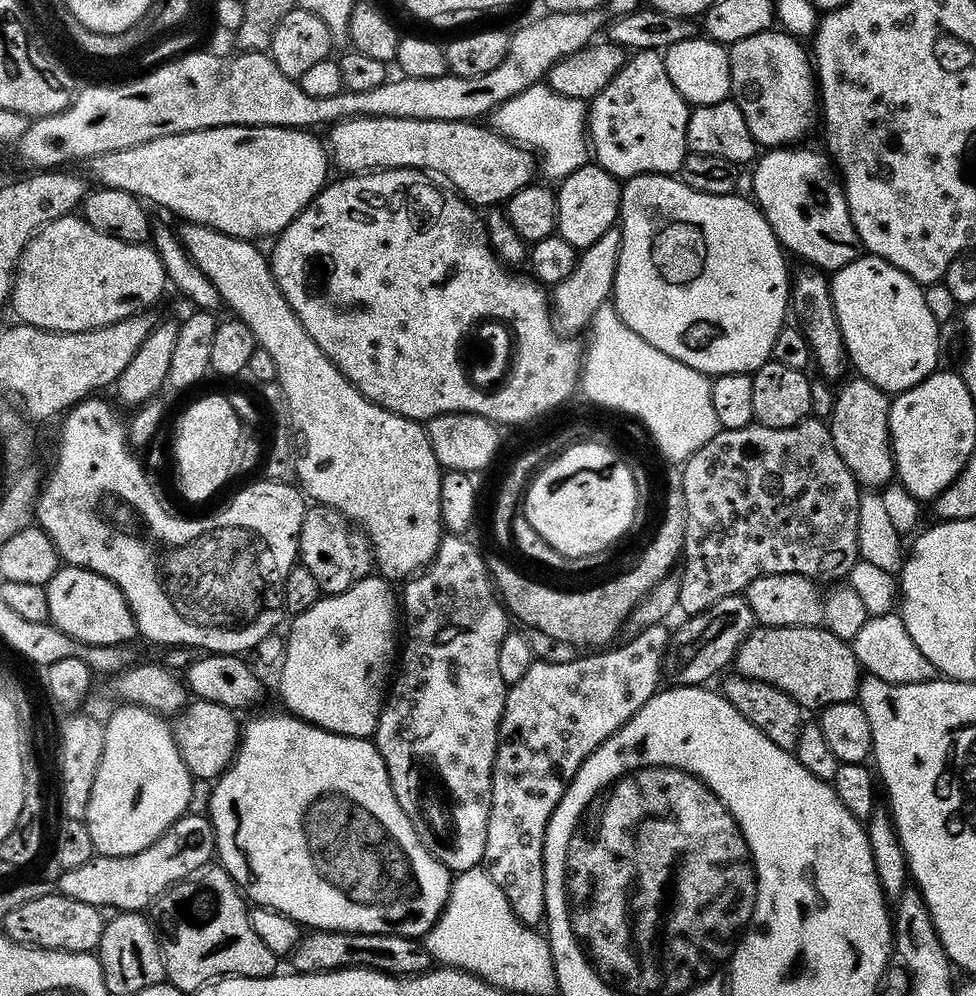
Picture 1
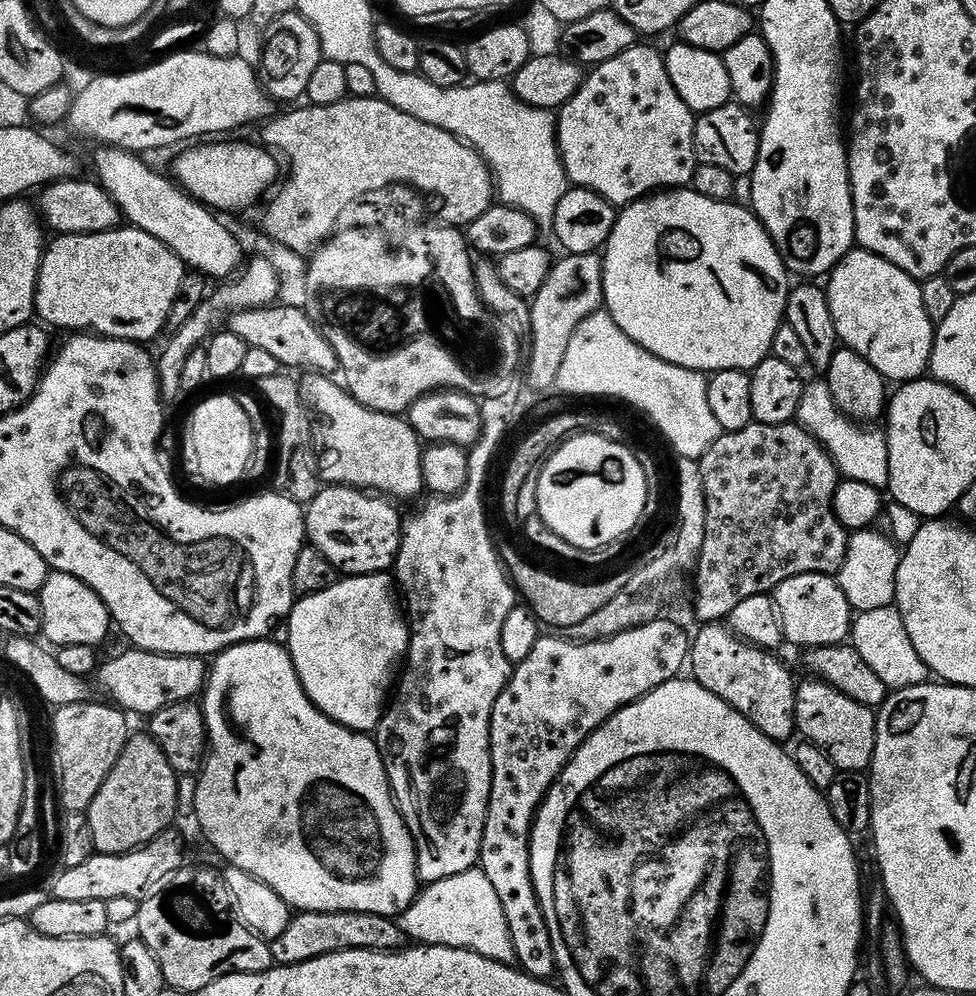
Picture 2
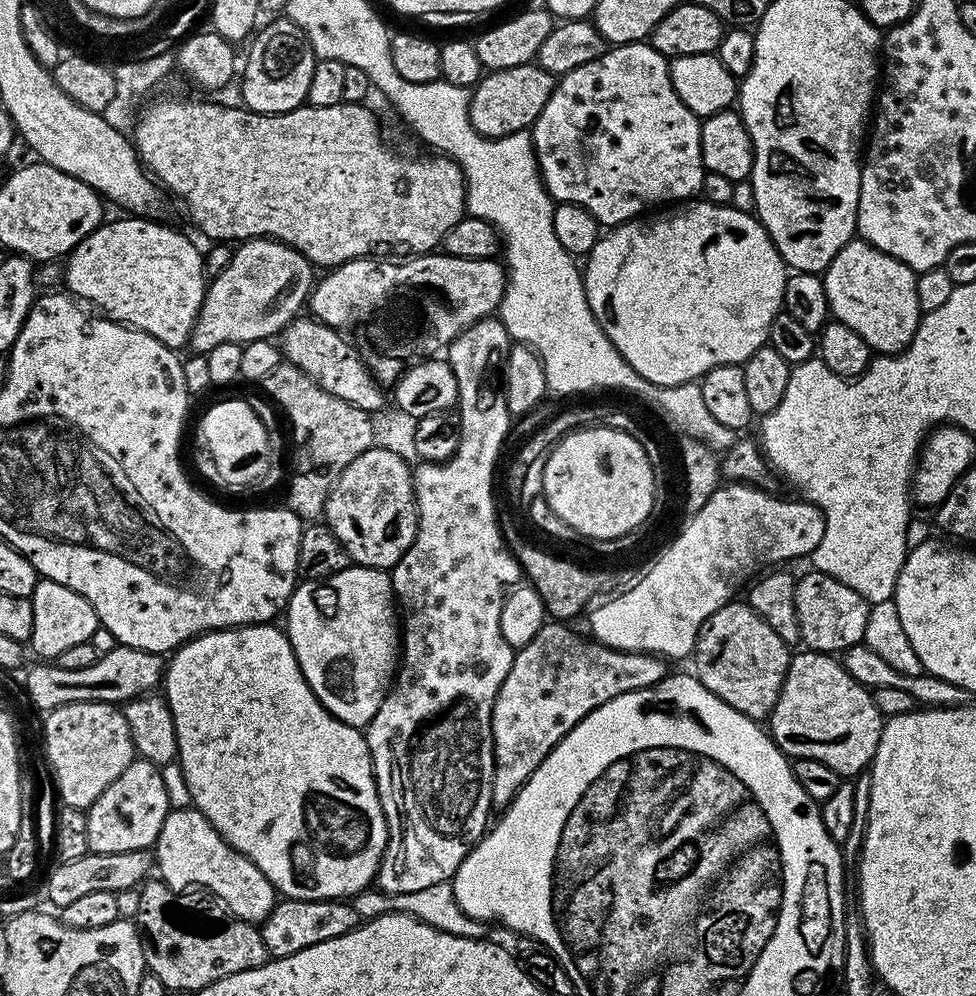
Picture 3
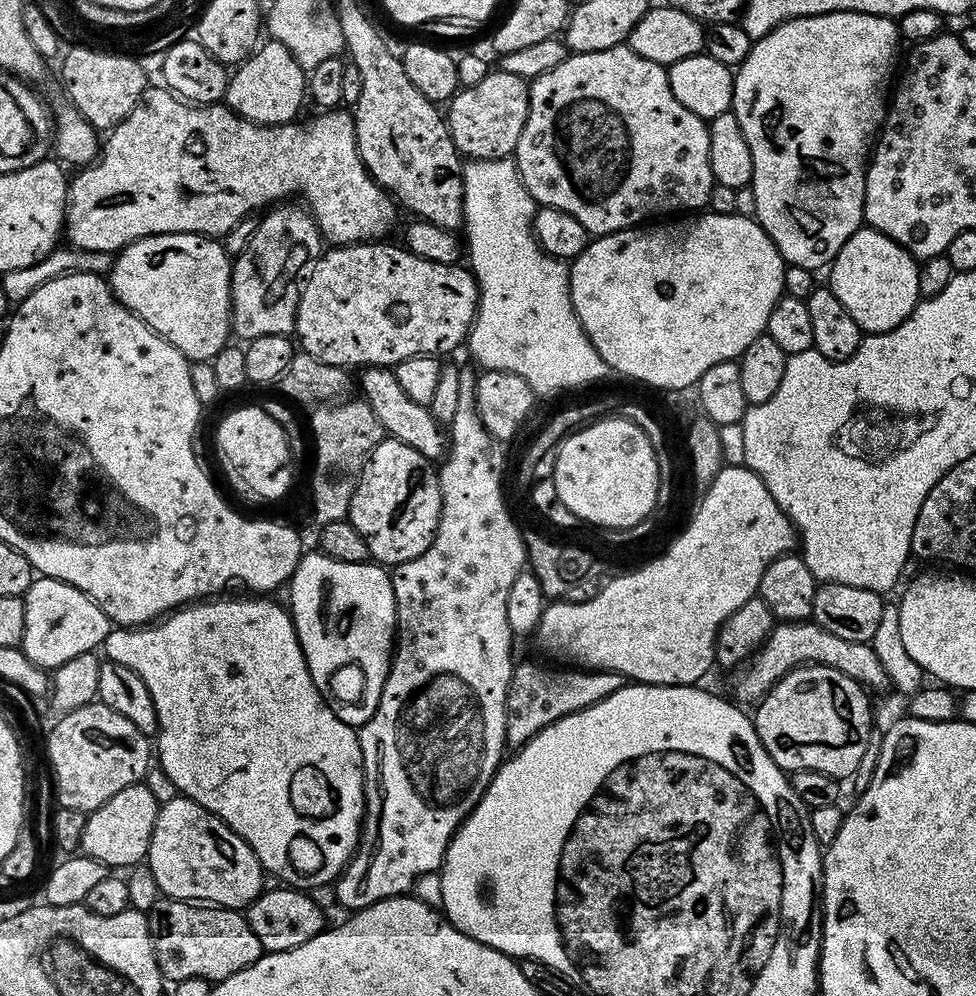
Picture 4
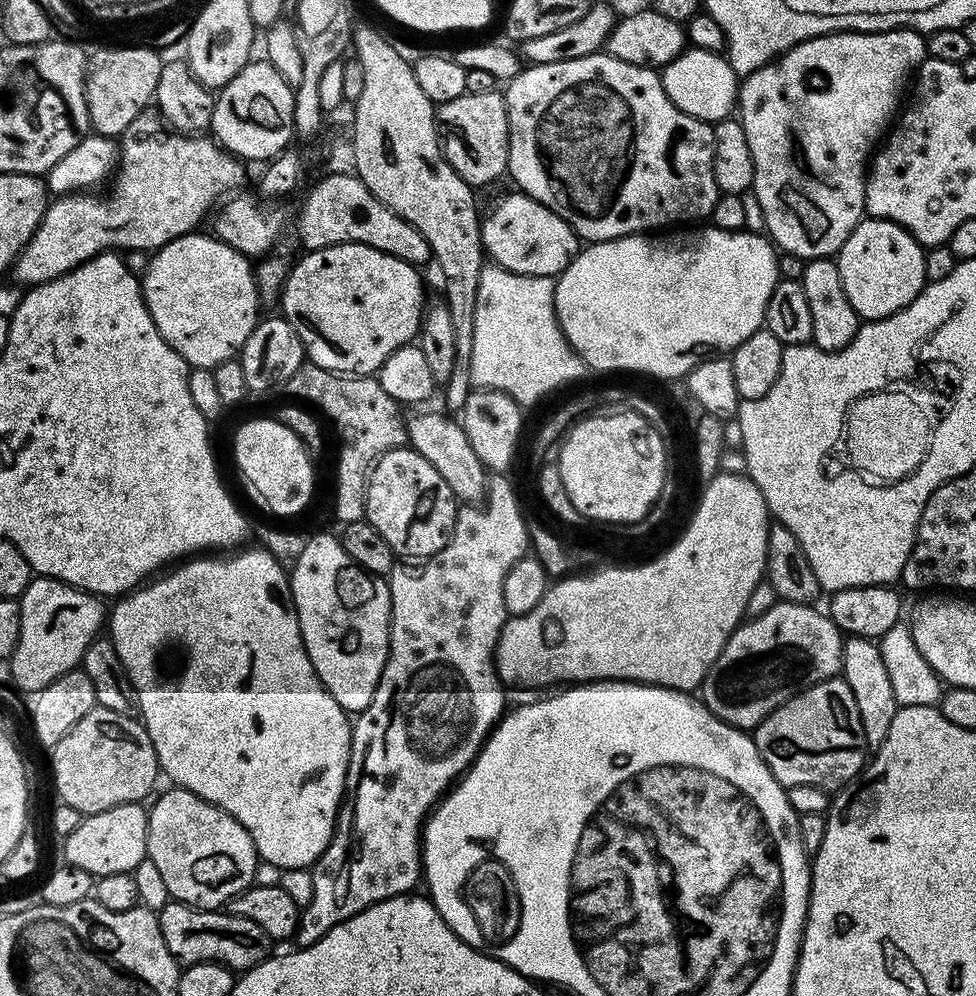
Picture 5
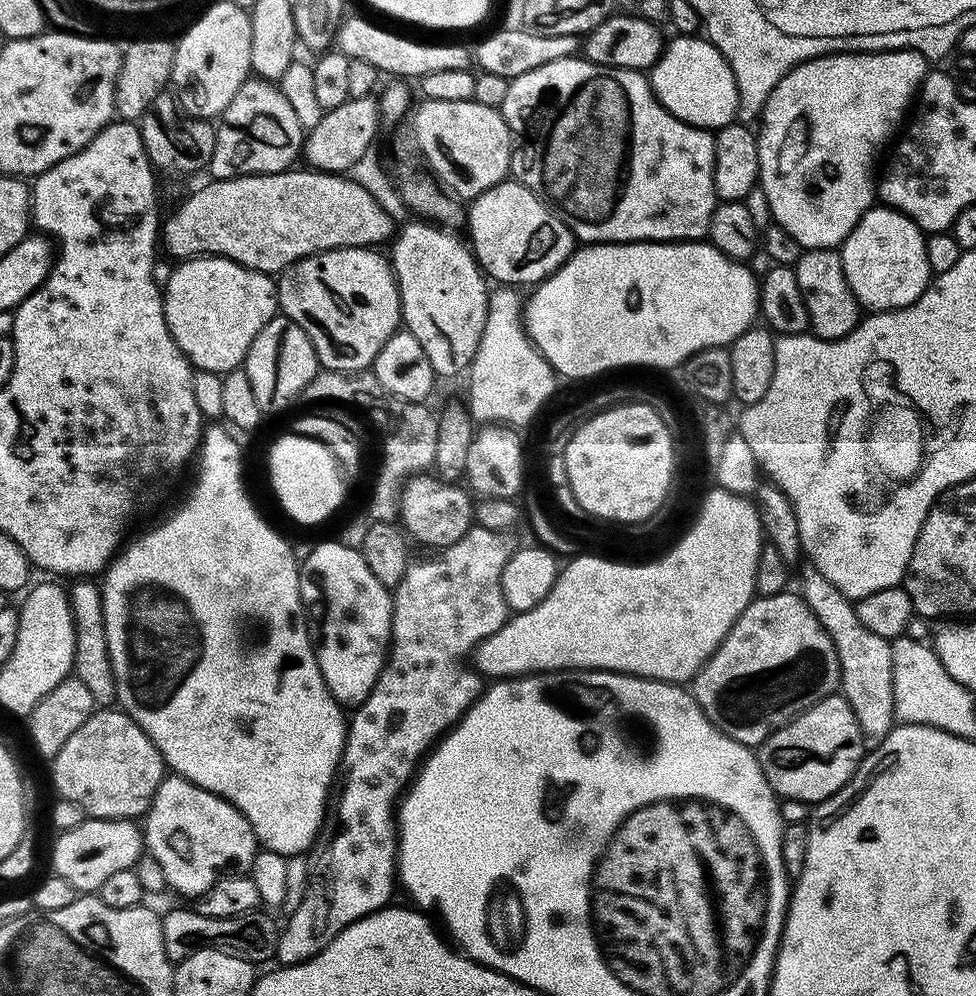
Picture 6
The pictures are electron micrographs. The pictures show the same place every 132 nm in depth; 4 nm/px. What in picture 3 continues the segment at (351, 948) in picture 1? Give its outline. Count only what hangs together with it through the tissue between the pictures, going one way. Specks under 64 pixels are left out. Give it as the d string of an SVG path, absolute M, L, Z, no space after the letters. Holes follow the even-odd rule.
M277 899L270 914L259 925L260 937L266 946L269 957L281 960L298 950L318 946L318 942L330 942L330 938L342 938L361 923L358 913L347 900L290 900Z

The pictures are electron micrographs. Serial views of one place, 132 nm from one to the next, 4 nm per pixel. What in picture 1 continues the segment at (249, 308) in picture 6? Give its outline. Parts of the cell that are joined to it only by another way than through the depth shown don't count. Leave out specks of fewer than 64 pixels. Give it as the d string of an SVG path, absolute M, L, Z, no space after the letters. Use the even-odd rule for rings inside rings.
M69 214L57 220L51 220L49 224L43 224L22 250L20 261L16 263L16 274L12 282L10 308L16 311L17 317L15 319L21 324L29 324L32 327L40 327L42 330L54 332L90 331L98 327L110 326L112 323L122 322L123 319L130 318L132 315L147 313L152 308L150 307L151 304L163 294L164 288L166 289L164 267L155 248L147 243L131 244L130 242L122 242L110 234L94 230L94 226L87 224L79 215Z

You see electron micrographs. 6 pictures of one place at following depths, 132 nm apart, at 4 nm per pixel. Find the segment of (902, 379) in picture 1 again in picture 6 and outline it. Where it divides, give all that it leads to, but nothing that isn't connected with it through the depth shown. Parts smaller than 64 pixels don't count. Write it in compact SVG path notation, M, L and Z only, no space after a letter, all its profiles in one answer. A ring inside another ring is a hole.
M895 208L868 209L839 249L846 282L850 282L850 290L854 290L861 309L869 313L889 312L910 306L924 293L930 283L925 239L920 227Z

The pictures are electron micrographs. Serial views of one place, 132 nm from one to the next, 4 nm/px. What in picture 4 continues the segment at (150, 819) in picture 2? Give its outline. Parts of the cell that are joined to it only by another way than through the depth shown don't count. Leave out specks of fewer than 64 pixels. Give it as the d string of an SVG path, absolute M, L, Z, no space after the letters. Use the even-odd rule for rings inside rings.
M141 782L126 786L126 790L118 790L118 794L110 798L110 802L90 813L80 839L83 855L93 856L112 870L127 869L147 857L158 811L158 799L146 785L147 783Z

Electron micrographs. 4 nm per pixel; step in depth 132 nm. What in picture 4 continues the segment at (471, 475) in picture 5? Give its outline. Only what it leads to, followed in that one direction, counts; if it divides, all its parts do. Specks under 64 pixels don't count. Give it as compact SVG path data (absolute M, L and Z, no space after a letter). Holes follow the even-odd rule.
M368 366L359 373L358 387L366 402L370 402L370 410L378 414L378 422L382 422L385 433L398 442L406 442L418 454L436 462L446 452L445 429L432 417L432 411L426 404L414 402L414 398L406 395L406 390L398 386L395 371L388 366Z

